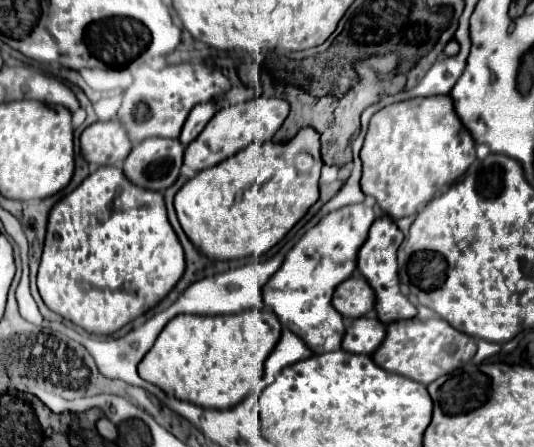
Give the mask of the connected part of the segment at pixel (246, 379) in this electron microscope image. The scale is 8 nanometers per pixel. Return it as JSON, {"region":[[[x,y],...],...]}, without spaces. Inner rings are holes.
{"region":[[[249,309],[239,315],[215,315],[215,317],[177,315],[165,325],[151,351],[139,363],[139,375],[145,381],[161,387],[161,391],[173,395],[175,399],[183,399],[201,407],[229,409],[241,403],[241,399],[245,399],[245,395],[251,393],[251,385],[255,379],[263,377],[265,359],[271,355],[279,337],[281,337],[281,323],[277,315],[273,315],[273,311],[269,309],[261,311]]]}

